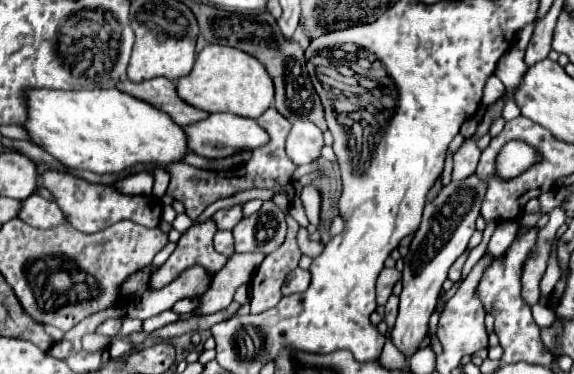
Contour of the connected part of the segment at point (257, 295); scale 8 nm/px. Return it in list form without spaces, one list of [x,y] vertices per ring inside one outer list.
[[[276,192],[272,202],[286,214],[286,222],[288,222],[288,236],[286,242],[270,256],[264,258],[264,262],[260,264],[254,282],[252,282],[252,298],[250,298],[250,310],[252,312],[264,312],[272,306],[276,306],[282,300],[282,284],[286,280],[286,276],[298,268],[300,262],[300,248],[296,244],[296,234],[298,234],[298,222],[290,216],[288,206],[288,194]]]

